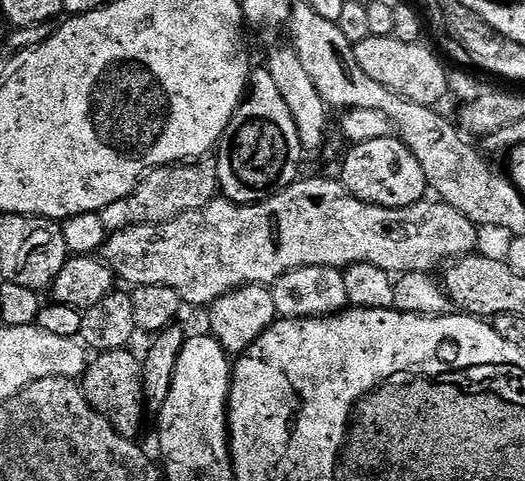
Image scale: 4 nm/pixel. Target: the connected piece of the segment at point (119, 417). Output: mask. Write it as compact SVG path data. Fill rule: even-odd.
M131 349L122 351L100 351L88 362L86 371L81 376L83 395L89 405L117 433L126 439L134 440L135 434L143 427L143 365L140 356L134 355Z

